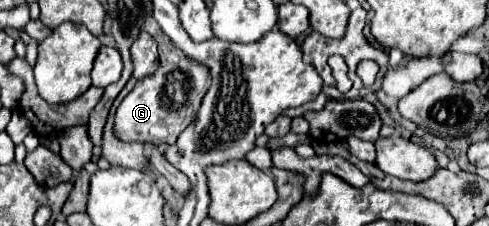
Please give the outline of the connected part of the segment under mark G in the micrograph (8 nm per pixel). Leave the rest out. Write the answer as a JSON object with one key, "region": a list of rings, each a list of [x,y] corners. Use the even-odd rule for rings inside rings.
{"region":[[[147,16],[143,30],[147,30],[159,44],[159,68],[155,74],[145,76],[143,80],[139,80],[135,84],[135,88],[127,94],[127,98],[121,102],[121,106],[117,108],[115,114],[115,134],[121,140],[127,142],[151,142],[151,144],[173,144],[177,140],[177,136],[193,122],[201,98],[205,96],[211,78],[209,78],[209,70],[203,64],[191,62],[191,60],[179,60],[173,64],[169,64],[167,56],[183,56],[167,36],[163,36],[159,24],[155,22],[153,16]],[[163,76],[165,76],[165,84],[163,84]],[[165,92],[165,96],[163,96]]]}

